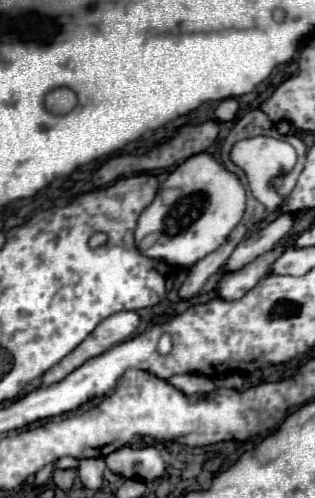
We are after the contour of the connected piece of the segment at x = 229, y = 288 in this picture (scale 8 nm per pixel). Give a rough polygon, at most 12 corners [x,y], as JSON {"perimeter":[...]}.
{"perimeter":[[299,236],[283,238],[275,248],[239,272],[225,274],[217,292],[237,300],[255,288],[281,254]]}

